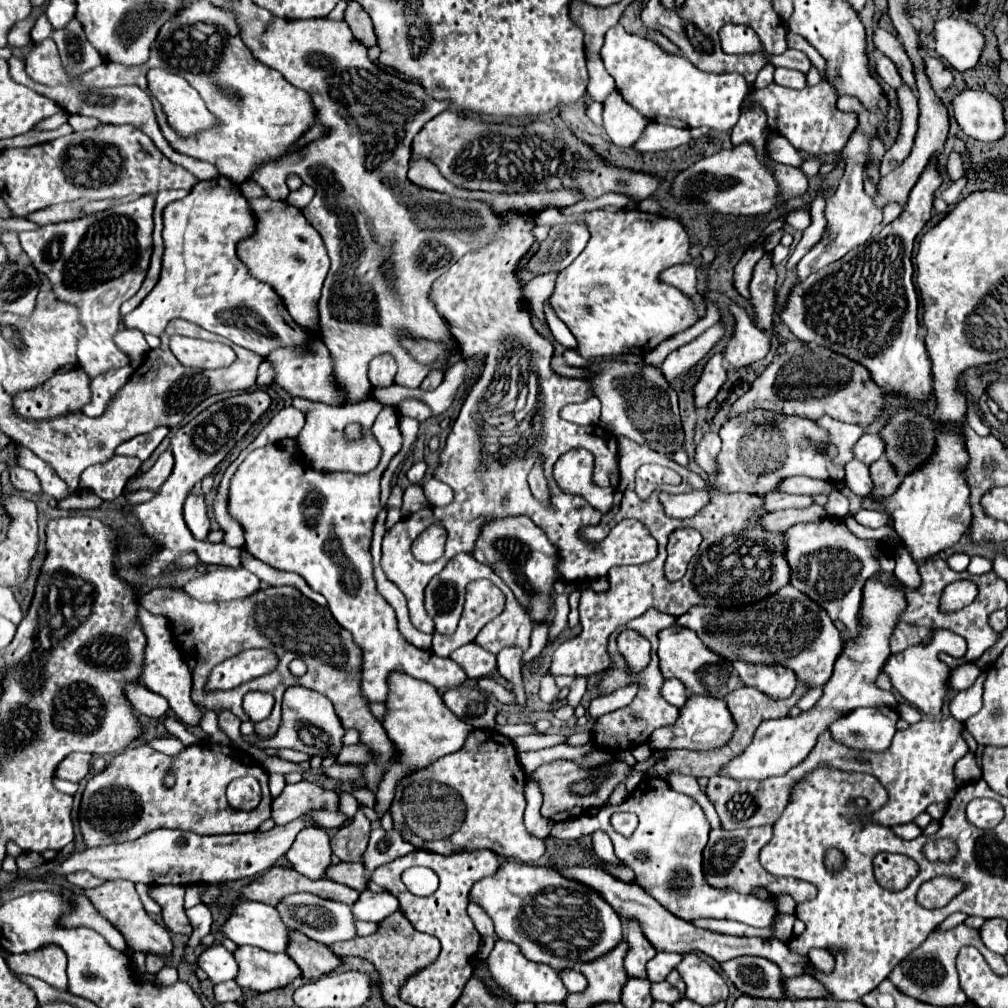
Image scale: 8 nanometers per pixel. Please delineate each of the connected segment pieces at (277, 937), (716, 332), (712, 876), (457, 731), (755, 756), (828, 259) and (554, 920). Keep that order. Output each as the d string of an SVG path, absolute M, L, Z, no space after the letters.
M244 898L238 900L218 932L238 946L248 944L268 952L284 952L288 944L288 926L280 920L276 908Z
M714 324L704 334L700 334L696 340L692 340L690 344L684 344L684 346L676 348L674 352L670 352L662 364L662 374L666 376L666 380L674 382L688 368L692 368L698 360L702 360L708 354L708 350L722 338L722 332L724 332L722 326Z
M756 826L756 828L740 828L740 830L710 830L710 842L704 848L704 872L706 880L716 888L734 888L740 894L750 894L754 886L764 886L770 894L790 894L796 903L812 900L817 895L817 888L803 880L794 878L776 878L768 874L758 856L764 844L772 840L772 826Z
M392 672L392 676L388 676L388 698L384 704L386 704L386 716L382 718L382 726L390 736L390 740L396 744L398 756L388 768L388 772L384 774L384 780L380 782L376 792L374 812L378 820L382 820L382 816L388 812L398 780L402 780L414 770L426 768L440 756L460 750L468 732L472 730L472 726L458 720L446 708L442 696L434 686L428 686L428 682L420 682L416 678L408 678L408 674Z
M878 576L870 578L868 584L864 584L862 594L862 606L858 612L858 636L848 636L844 640L844 650L840 652L840 658L836 658L834 674L824 686L822 698L816 702L814 708L808 712L800 712L798 716L786 716L780 720L766 720L758 726L750 746L732 762L722 766L720 776L728 776L732 780L764 780L770 776L782 776L792 766L800 764L810 750L814 748L818 736L830 728L830 724L852 712L860 706L896 706L896 700L892 692L878 690L874 686L874 678L880 674L886 658L890 656L890 638L892 630L896 628L896 622L900 614L906 610L906 592L900 588L900 584L888 584L878 580Z
M852 134L848 144L842 150L842 156L846 158L846 172L840 180L840 186L836 190L834 196L826 198L826 238L820 240L796 266L796 276L798 282L802 282L804 278L808 278L808 274L812 274L814 270L820 270L836 260L840 260L844 254L848 254L852 248L856 248L858 244L864 244L874 226L882 222L882 208L874 206L874 200L870 196L864 194L862 188L862 178L864 178L864 166L866 166L866 150L868 150L868 138L864 134Z
M504 862L494 876L482 878L472 886L470 900L494 920L498 938L518 944L528 960L544 962L556 972L602 958L624 940L620 916L612 906L588 886L566 878L556 866L540 868Z

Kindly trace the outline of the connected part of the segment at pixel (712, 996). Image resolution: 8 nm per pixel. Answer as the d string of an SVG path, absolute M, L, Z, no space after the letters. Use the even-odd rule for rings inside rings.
M682 954L680 966L676 966L678 974L686 982L686 998L698 1002L700 1006L708 1006L720 998L728 998L728 986L722 976L700 956Z

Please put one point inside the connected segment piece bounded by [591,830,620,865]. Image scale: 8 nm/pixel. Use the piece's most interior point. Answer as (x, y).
(602, 845)

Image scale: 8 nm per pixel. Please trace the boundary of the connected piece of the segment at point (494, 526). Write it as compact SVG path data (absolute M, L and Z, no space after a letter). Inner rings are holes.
M512 516L512 518L498 518L487 522L476 540L476 550L472 556L490 566L516 594L516 598L532 610L534 622L546 620L552 608L552 584L558 580L556 576L556 548L548 542L546 532L538 528L528 516Z

